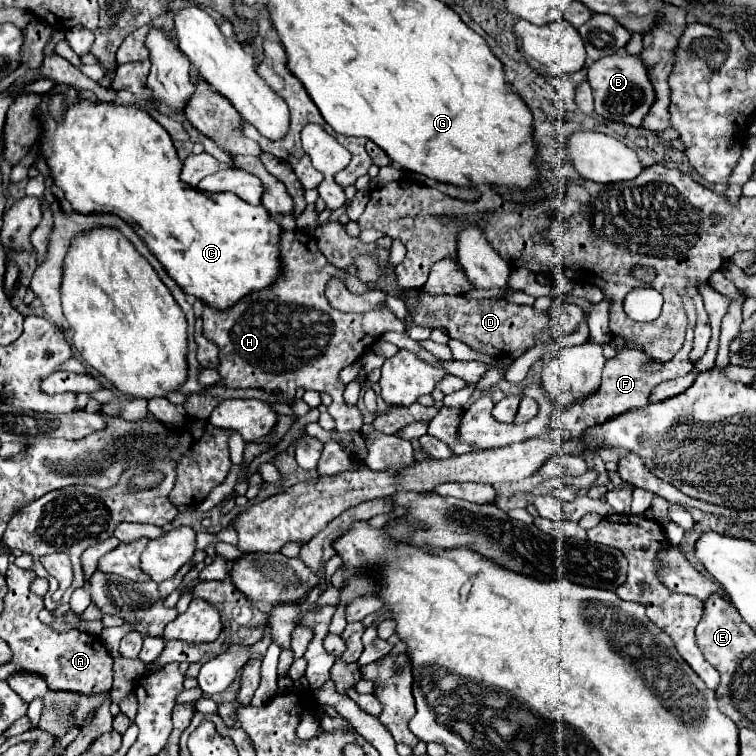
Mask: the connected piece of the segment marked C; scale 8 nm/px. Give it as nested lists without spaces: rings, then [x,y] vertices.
[[[54,84],[54,88],[42,96],[40,108],[36,110],[38,118],[40,118],[40,154],[46,160],[48,168],[50,168],[50,176],[54,180],[54,184],[64,192],[66,200],[70,200],[72,208],[76,212],[88,214],[88,212],[114,212],[120,218],[124,218],[126,222],[136,226],[136,234],[140,238],[144,238],[144,242],[148,244],[150,252],[160,260],[160,264],[166,268],[168,276],[172,280],[176,280],[176,284],[186,292],[196,296],[202,302],[210,302],[210,306],[218,306],[218,310],[224,310],[226,306],[232,306],[234,302],[238,302],[238,298],[250,294],[250,290],[260,290],[266,288],[270,284],[272,278],[278,276],[280,272],[280,254],[278,254],[278,242],[280,242],[280,224],[268,214],[266,208],[262,206],[252,206],[248,202],[244,202],[242,198],[238,198],[232,192],[200,192],[198,188],[188,186],[186,182],[180,180],[180,172],[182,172],[182,162],[176,154],[176,148],[172,144],[170,134],[144,110],[140,110],[138,106],[122,106],[118,102],[102,102],[102,100],[90,100],[90,98],[80,98],[78,90],[74,86],[68,84]]]

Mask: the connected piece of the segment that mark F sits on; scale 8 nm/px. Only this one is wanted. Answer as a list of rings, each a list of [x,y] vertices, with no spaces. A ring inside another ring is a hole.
[[[688,334],[684,346],[674,354],[674,358],[666,360],[666,362],[660,362],[660,370],[656,370],[656,372],[646,370],[654,362],[654,358],[650,358],[650,356],[646,356],[642,352],[638,354],[638,350],[636,352],[630,350],[626,354],[620,354],[616,358],[606,360],[604,374],[602,374],[602,386],[594,394],[590,394],[590,396],[582,398],[580,402],[576,402],[574,406],[558,412],[554,416],[552,428],[562,428],[562,430],[570,430],[572,434],[580,434],[582,430],[586,430],[586,426],[606,422],[606,418],[614,418],[614,416],[618,416],[618,414],[622,414],[622,412],[626,412],[630,408],[646,406],[650,402],[650,392],[658,384],[662,384],[666,380],[672,380],[672,378],[678,378],[678,376],[690,374],[690,370],[694,368],[690,358],[688,358],[690,350],[692,350],[692,336]]]

